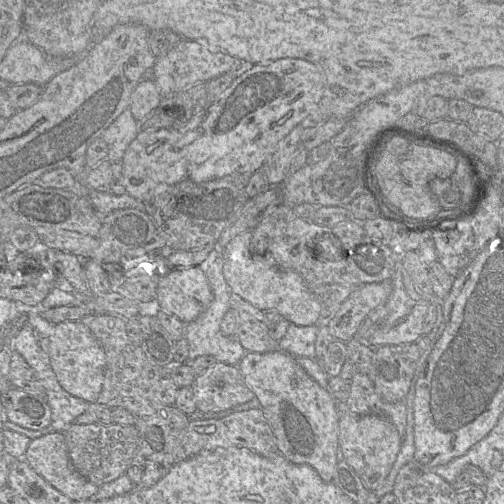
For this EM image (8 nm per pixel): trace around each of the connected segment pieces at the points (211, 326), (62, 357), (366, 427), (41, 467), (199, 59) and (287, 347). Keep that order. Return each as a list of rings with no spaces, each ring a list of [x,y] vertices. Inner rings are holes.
[[[218,246],[208,255],[206,261],[199,265],[205,272],[212,289],[212,301],[208,308],[194,321],[185,324],[184,338],[189,343],[188,360],[199,356],[212,356],[218,362],[237,366],[243,356],[247,353],[234,336],[228,337],[220,331],[220,325],[225,313],[232,307],[232,291],[227,284],[223,274],[224,250]]]
[[[79,320],[55,324],[49,344],[49,357],[64,390],[88,403],[96,403],[104,381],[105,352],[86,325]]]
[[[342,411],[339,420],[339,450],[370,491],[378,489],[388,477],[401,450],[401,437],[395,425],[379,415],[357,415]]]
[[[62,432],[32,439],[25,461],[54,488],[74,502],[87,501],[99,486],[88,481],[73,467]]]
[[[183,39],[171,47],[169,52],[156,60],[152,68],[152,79],[159,87],[161,97],[178,93],[200,82],[207,83],[230,70],[242,67],[241,59],[222,52],[212,52],[203,42]]]
[[[291,323],[278,343],[278,350],[296,357],[315,360],[315,340],[320,326],[297,326]]]

